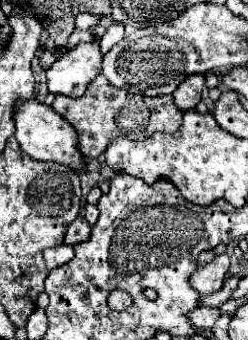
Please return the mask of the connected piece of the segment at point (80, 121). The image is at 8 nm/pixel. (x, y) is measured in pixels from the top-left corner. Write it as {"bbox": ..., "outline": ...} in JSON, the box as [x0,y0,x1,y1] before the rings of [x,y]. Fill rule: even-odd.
{"bbox":[53,74,183,158],"outline":[[[101,74],[93,78],[93,82],[87,86],[87,92],[81,98],[57,96],[53,108],[65,120],[69,120],[73,128],[79,132],[79,150],[83,156],[89,158],[97,158],[99,154],[103,154],[105,146],[117,136],[143,140],[157,130],[175,132],[181,126],[181,118],[183,118],[183,112],[173,104],[171,96],[147,98],[141,94],[131,94],[127,90],[117,90],[115,86],[109,86],[107,78]]]}

